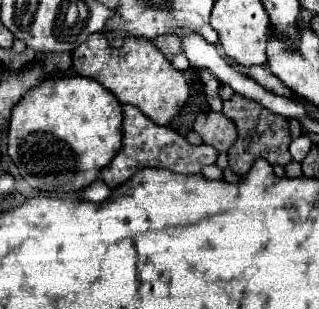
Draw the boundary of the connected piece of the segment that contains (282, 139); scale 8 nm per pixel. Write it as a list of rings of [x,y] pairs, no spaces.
[[[240,94],[232,96],[230,100],[224,100],[222,114],[228,116],[236,124],[236,130],[238,130],[236,142],[228,148],[228,164],[234,174],[238,174],[238,176],[246,174],[256,158],[266,158],[270,164],[280,164],[280,166],[284,166],[292,160],[292,156],[288,152],[290,130],[288,130],[288,120],[284,116],[272,114],[266,108],[262,108],[258,102],[244,98]]]

